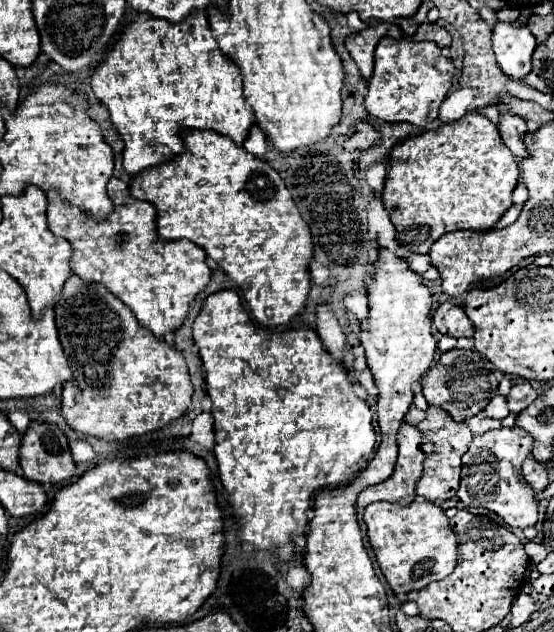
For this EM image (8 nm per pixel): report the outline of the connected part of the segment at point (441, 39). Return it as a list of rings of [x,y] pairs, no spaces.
[[[422,24],[412,38],[418,40],[418,42],[420,42],[420,40],[432,40],[432,42],[436,42],[440,48],[448,48],[450,42],[452,42],[448,30],[442,28],[442,26],[438,26],[438,24]]]

